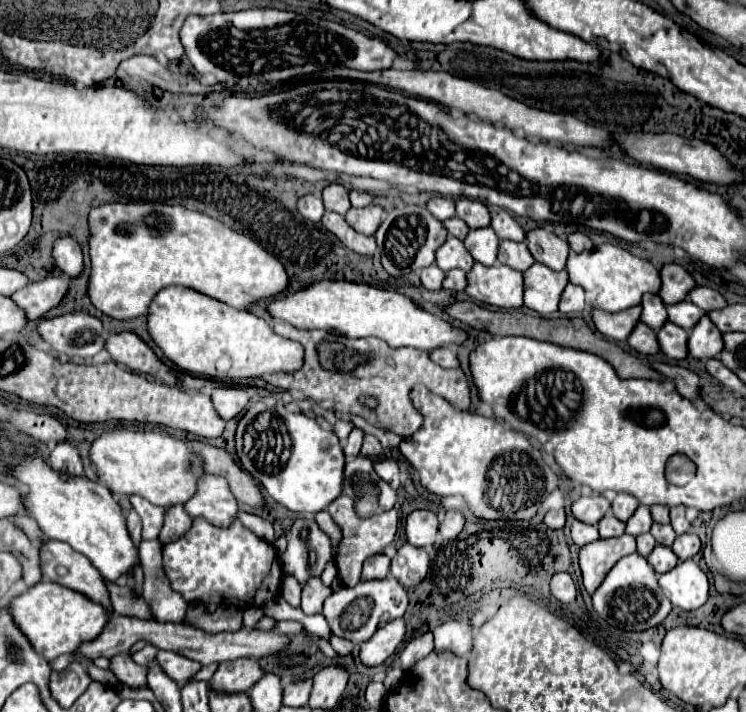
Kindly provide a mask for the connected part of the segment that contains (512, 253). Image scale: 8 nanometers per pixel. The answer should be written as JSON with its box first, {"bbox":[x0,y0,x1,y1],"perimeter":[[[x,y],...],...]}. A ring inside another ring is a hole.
{"bbox":[499,241,535,271],"perimeter":[[[501,241],[499,245],[499,263],[515,269],[515,271],[525,271],[529,269],[535,259],[529,253],[525,243],[515,243],[515,241]]]}

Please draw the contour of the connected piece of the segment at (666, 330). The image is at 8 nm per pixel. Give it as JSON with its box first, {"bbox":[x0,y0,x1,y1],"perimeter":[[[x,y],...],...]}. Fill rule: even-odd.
{"bbox":[657,323,687,359],"perimeter":[[[665,323],[663,329],[657,333],[661,351],[671,357],[671,359],[685,359],[687,353],[687,331],[673,325],[673,323]]]}

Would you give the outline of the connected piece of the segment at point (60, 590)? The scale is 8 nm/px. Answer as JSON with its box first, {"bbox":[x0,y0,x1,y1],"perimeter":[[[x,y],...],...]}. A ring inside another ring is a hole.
{"bbox":[9,581,107,661],"perimeter":[[[41,581],[17,595],[9,603],[9,611],[13,613],[13,621],[17,621],[17,627],[25,633],[25,637],[29,637],[35,653],[45,653],[47,661],[63,653],[73,653],[83,641],[91,641],[93,637],[97,637],[107,621],[105,609],[101,605],[89,601],[85,595],[73,589],[65,589],[63,585],[51,581]]]}

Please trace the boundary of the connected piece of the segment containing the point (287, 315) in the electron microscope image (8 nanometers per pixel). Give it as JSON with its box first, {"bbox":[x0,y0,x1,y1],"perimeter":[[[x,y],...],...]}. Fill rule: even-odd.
{"bbox":[267,281,467,349],"perimeter":[[[315,281],[295,293],[275,297],[267,303],[267,313],[275,319],[287,321],[297,329],[323,329],[337,331],[339,335],[359,339],[359,337],[381,337],[391,347],[415,347],[415,349],[435,349],[443,345],[459,345],[467,339],[461,329],[451,327],[447,321],[419,309],[409,297],[395,291],[377,289],[363,283],[351,281]]]}

